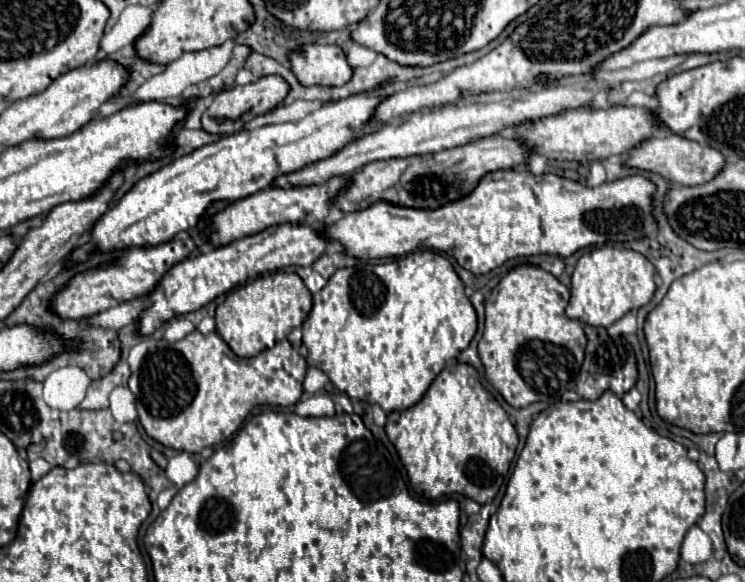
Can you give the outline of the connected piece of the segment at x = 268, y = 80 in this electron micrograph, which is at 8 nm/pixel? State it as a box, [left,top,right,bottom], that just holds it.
[201,75,291,135]

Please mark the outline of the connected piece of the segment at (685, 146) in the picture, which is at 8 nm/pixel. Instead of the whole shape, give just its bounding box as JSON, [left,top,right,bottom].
[627,133,725,185]

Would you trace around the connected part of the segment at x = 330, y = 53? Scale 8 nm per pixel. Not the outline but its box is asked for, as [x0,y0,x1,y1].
[289,45,353,85]

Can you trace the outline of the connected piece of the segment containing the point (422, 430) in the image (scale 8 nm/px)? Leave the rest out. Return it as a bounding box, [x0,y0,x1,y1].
[385,363,517,505]

